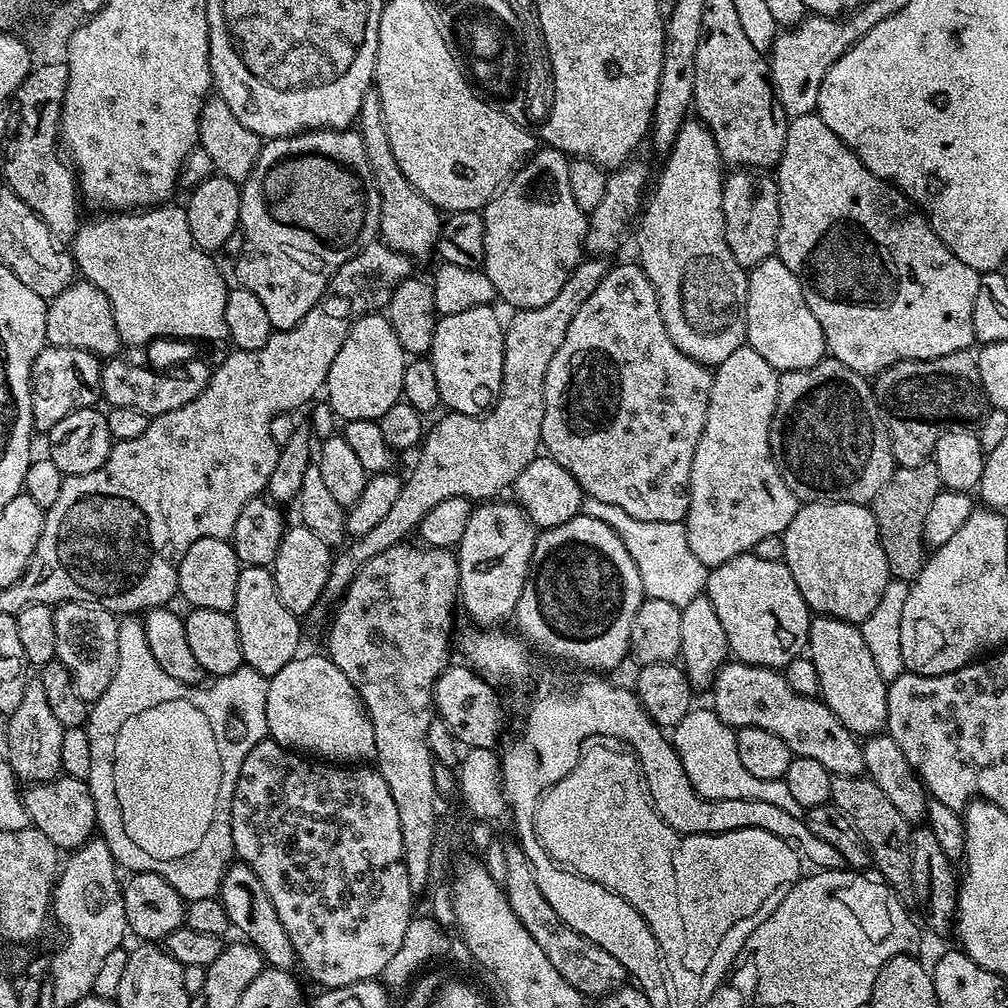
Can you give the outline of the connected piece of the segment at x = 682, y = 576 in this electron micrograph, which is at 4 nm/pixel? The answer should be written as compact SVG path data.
M593 496L584 499L580 511L590 518L598 518L598 522L606 522L606 526L610 526L614 534L622 538L622 546L630 550L630 558L634 558L638 566L647 599L659 598L662 602L670 602L681 609L694 602L694 598L698 598L707 589L710 570L705 564L698 562L698 558L694 558L694 550L690 550L690 542L686 542L683 523L642 522L626 514L622 506L598 502L598 498Z

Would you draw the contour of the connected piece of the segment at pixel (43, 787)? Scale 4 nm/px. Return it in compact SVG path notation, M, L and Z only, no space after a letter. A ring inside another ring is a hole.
M63 774L44 784L33 784L25 787L22 792L26 814L31 827L42 830L50 842L54 842L57 850L75 850L88 840L93 839L97 831L94 798L88 789L87 780L79 780Z

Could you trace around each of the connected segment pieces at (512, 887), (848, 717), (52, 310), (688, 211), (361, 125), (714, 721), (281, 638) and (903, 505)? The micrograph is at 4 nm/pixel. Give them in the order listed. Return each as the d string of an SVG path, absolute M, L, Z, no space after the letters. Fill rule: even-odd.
M508 842L504 848L506 876L502 887L508 896L510 910L514 910L514 914L518 914L518 922L522 922L526 930L530 930L530 938L538 942L538 947L542 949L542 954L546 954L546 958L550 958L554 970L558 970L558 974L562 974L562 978L566 978L566 982L570 982L570 986L574 986L574 990L578 990L586 998L606 996L621 987L626 980L622 962L618 962L614 954L602 950L602 946L594 946L590 938L582 938L578 930L570 930L570 926L566 926L562 918L558 918L558 913L543 897L542 890L538 890L538 878L534 878L534 870L519 843Z
M817 615L808 625L806 652L818 670L819 695L838 722L858 738L881 735L888 726L889 681L878 674L874 654L870 654L859 627L833 616Z
M80 278L68 284L62 294L47 301L45 341L53 348L73 348L93 352L95 356L107 358L121 351L122 341L118 326L114 322L114 310L110 298L86 279Z
M689 118L684 121L682 130L674 146L663 159L664 169L660 177L655 177L656 189L646 200L646 207L639 217L640 233L636 236L636 248L640 251L638 263L640 269L650 278L656 291L662 322L670 342L682 350L694 362L715 366L726 362L734 350L745 343L748 334L746 322L746 294L748 293L748 272L730 254L730 246L724 237L724 211L722 194L724 193L725 173L720 173L722 161L718 146L705 124L699 119Z
M369 90L362 98L360 115L358 117L358 131L362 138L362 146L366 150L368 170L373 188L380 195L380 231L379 239L387 248L396 252L403 252L409 258L424 260L436 247L436 240L440 236L442 216L438 209L431 204L398 170L398 162L394 162L394 150L390 150L390 138L386 134L382 102L374 90Z
M694 706L688 711L686 718L682 718L682 722L678 722L678 726L671 729L670 739L672 745L682 762L682 770L686 770L686 778L690 782L692 789L704 800L770 802L773 806L786 810L786 814L803 817L806 809L795 800L794 793L786 787L786 782L783 779L767 780L766 778L757 778L754 774L750 774L750 770L746 770L746 766L742 766L742 757L738 754L736 734L737 729L732 728L726 722L722 722L722 718L718 718L718 714L708 706L704 706L704 708Z
M241 567L238 574L238 590L234 590L234 606L231 613L238 626L238 642L242 642L244 664L258 670L258 674L267 677L278 674L301 651L299 649L301 621L290 610L286 610L286 606L282 606L282 598L278 598L278 586L274 586L274 578L267 567Z
M929 462L909 468L897 467L890 482L886 482L886 486L882 486L880 493L872 499L870 507L878 522L878 534L882 542L882 550L886 554L889 577L911 582L924 569L926 514L930 510L930 502L934 502L934 498L941 490L942 485L936 465Z

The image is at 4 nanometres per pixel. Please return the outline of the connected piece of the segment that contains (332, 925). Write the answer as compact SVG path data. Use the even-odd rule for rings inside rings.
M265 738L246 754L242 762L242 770L238 774L238 782L234 790L233 805L248 804L248 856L246 862L262 878L262 886L266 886L266 894L270 894L270 902L274 902L274 910L278 910L278 918L282 918L282 927L290 934L290 942L296 951L299 965L305 968L321 985L321 989L348 988L354 982L374 980L383 977L390 958L394 957L402 945L406 928L414 917L412 900L414 893L410 890L410 878L406 874L406 862L402 850L402 826L398 826L398 810L394 806L394 797L390 794L390 786L382 778L382 774L372 766L337 766L335 763L317 762L305 758L299 751L284 747L271 738Z

